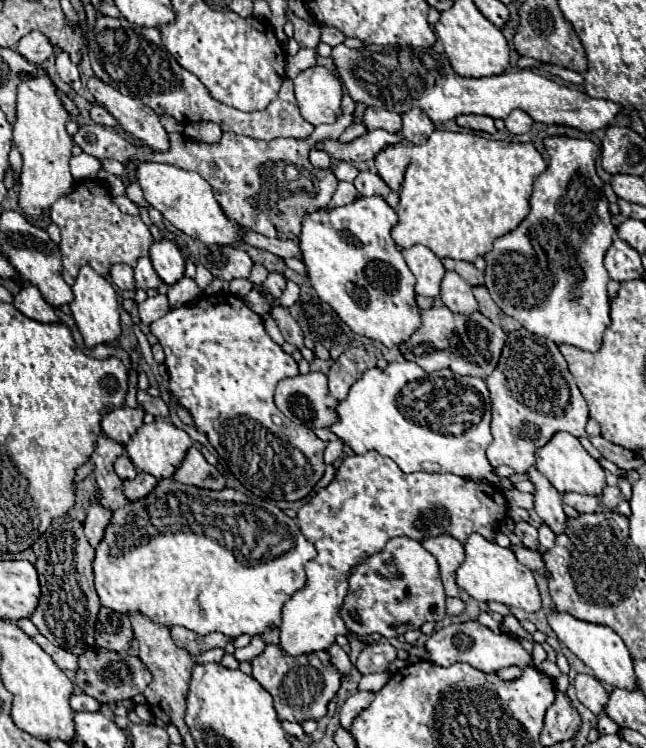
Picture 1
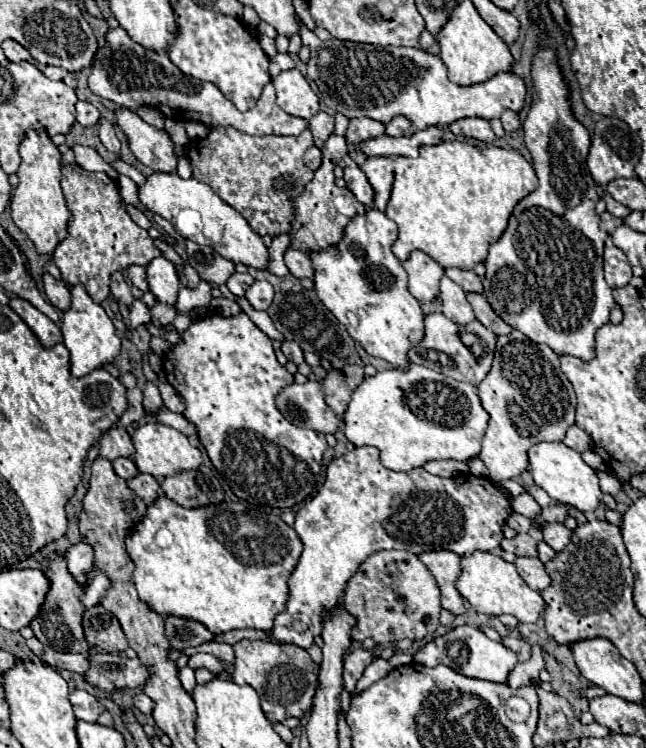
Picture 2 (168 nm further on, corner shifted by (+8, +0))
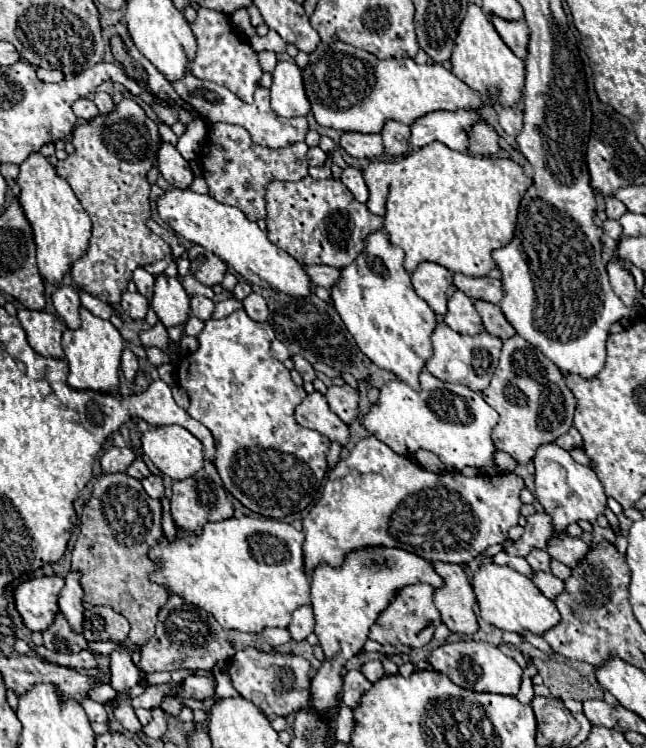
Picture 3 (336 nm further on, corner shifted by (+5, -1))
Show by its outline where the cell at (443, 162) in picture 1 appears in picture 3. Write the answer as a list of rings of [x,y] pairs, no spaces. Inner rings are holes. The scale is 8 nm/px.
[[[433,142],[423,150],[413,150],[401,160],[373,160],[363,170],[363,178],[369,188],[367,208],[373,214],[385,215],[387,236],[409,238],[409,234],[415,234],[415,240],[411,242],[391,240],[393,246],[403,248],[403,268],[409,274],[421,262],[435,262],[449,272],[461,272],[471,278],[487,276],[491,268],[495,268],[491,252],[511,242],[519,202],[533,182],[523,174],[523,168],[509,158],[471,156],[467,152],[449,150],[441,142]],[[503,182],[507,182],[507,188]],[[499,184],[503,186],[499,188]]]

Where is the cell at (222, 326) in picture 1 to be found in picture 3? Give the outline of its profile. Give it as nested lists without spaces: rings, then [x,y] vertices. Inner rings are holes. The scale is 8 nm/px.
[[[237,310],[221,320],[207,320],[203,332],[197,336],[199,348],[191,356],[183,358],[177,366],[177,384],[189,392],[189,414],[205,424],[217,446],[215,468],[225,484],[225,488],[251,512],[257,512],[267,518],[285,518],[289,514],[305,510],[325,474],[327,474],[327,450],[329,438],[303,428],[295,420],[295,406],[303,402],[307,392],[293,384],[289,370],[271,356],[269,346],[275,338],[275,332],[269,324],[259,324],[251,320],[243,310]]]

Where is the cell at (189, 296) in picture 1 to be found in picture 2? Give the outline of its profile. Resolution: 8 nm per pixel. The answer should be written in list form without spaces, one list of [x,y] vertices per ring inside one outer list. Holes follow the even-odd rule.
[[[156,301],[156,305],[152,307],[152,323],[154,325],[170,325],[176,317],[176,307],[174,305],[166,305]]]

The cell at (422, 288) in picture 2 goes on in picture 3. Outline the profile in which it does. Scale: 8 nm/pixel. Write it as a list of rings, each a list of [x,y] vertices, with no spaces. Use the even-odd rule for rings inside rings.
[[[421,262],[411,274],[415,292],[433,308],[437,314],[447,312],[447,288],[453,284],[453,274],[433,262]]]

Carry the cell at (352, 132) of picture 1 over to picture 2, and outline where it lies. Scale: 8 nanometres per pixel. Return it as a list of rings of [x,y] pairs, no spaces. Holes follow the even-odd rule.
[[[330,135],[328,141],[320,147],[324,159],[318,171],[314,171],[314,179],[312,183],[308,183],[308,189],[296,197],[296,217],[292,223],[290,233],[294,235],[294,249],[300,249],[304,253],[308,253],[308,249],[324,249],[324,245],[336,245],[336,241],[340,241],[340,233],[344,229],[344,225],[348,225],[348,221],[356,215],[356,213],[364,213],[364,207],[356,201],[356,197],[352,197],[350,191],[338,189],[334,183],[334,167],[342,161],[344,155],[348,155],[348,141],[346,137],[340,135]]]

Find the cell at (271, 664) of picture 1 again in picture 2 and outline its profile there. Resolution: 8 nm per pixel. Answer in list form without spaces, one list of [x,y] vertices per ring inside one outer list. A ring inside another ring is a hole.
[[[242,639],[234,645],[234,681],[238,685],[250,685],[260,695],[262,711],[268,721],[284,721],[288,717],[302,719],[314,703],[314,695],[318,689],[320,667],[310,659],[306,649],[296,645],[280,645],[274,641],[250,641]]]

